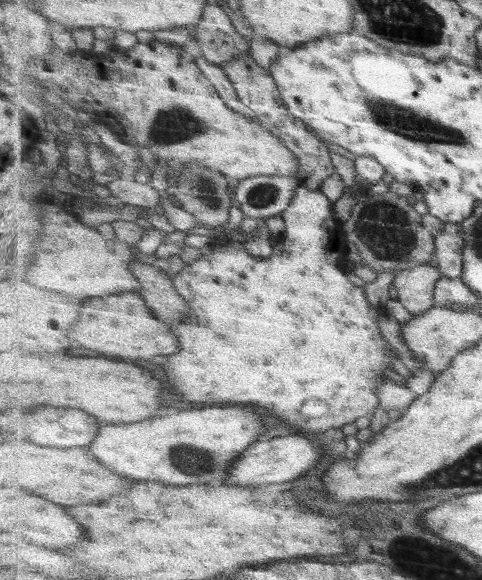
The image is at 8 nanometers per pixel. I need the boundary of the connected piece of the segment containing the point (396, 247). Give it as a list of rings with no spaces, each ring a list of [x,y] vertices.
[[[389,191],[360,198],[344,228],[347,238],[358,247],[363,263],[371,267],[372,273],[402,272],[423,264],[437,264],[436,239],[423,227],[423,216],[415,209],[415,204],[409,203],[407,196]]]

